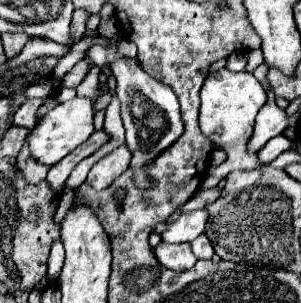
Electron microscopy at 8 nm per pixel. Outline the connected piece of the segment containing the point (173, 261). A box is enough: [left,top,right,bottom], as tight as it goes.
[155,242,197,272]

